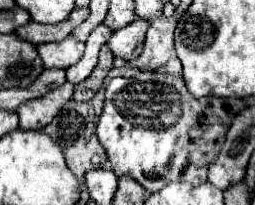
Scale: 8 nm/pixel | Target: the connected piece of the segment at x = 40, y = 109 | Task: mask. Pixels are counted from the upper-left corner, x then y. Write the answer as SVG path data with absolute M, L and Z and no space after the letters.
M66 81L62 87L46 93L44 97L22 103L16 111L20 117L20 129L42 131L56 117L56 113L66 105L66 101L72 99L72 93L74 93L74 85Z

